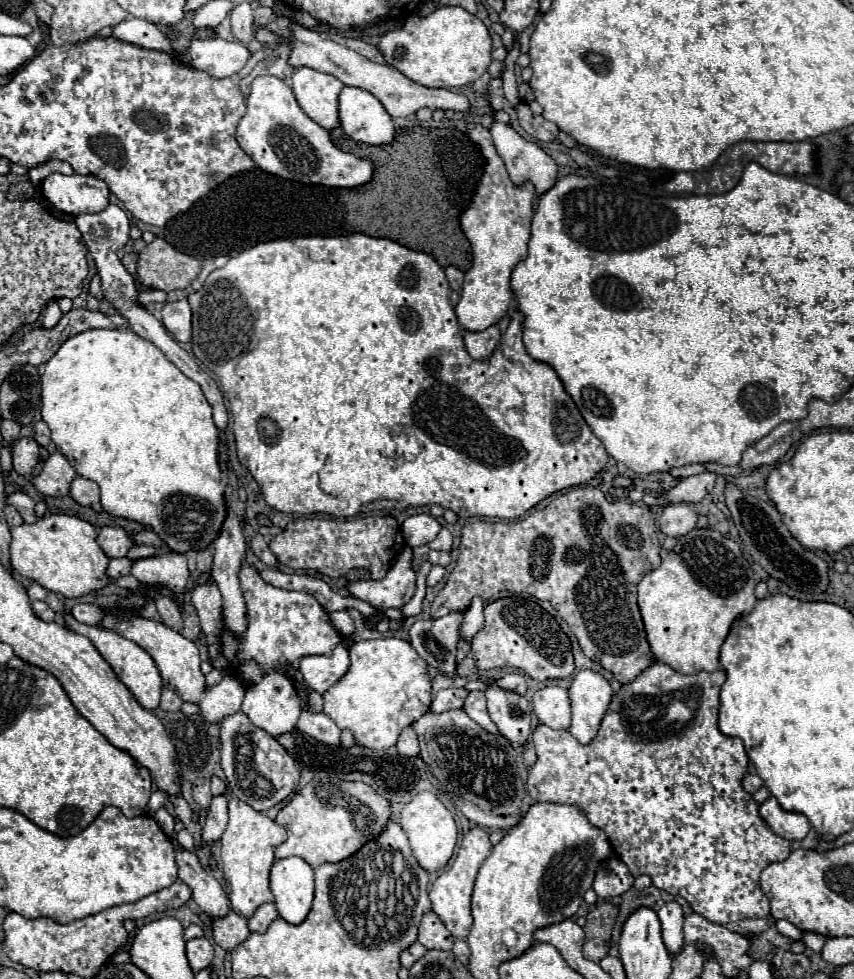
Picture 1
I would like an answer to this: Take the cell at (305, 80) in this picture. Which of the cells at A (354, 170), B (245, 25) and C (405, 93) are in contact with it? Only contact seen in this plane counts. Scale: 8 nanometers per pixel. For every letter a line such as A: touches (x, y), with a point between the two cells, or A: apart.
A: touches (304, 111)
B: apart
C: touches (321, 71)

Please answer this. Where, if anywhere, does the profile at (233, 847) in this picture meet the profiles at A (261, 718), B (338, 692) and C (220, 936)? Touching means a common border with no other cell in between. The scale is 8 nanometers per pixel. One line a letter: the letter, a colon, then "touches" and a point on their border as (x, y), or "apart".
A: apart
B: apart
C: touches (239, 913)

